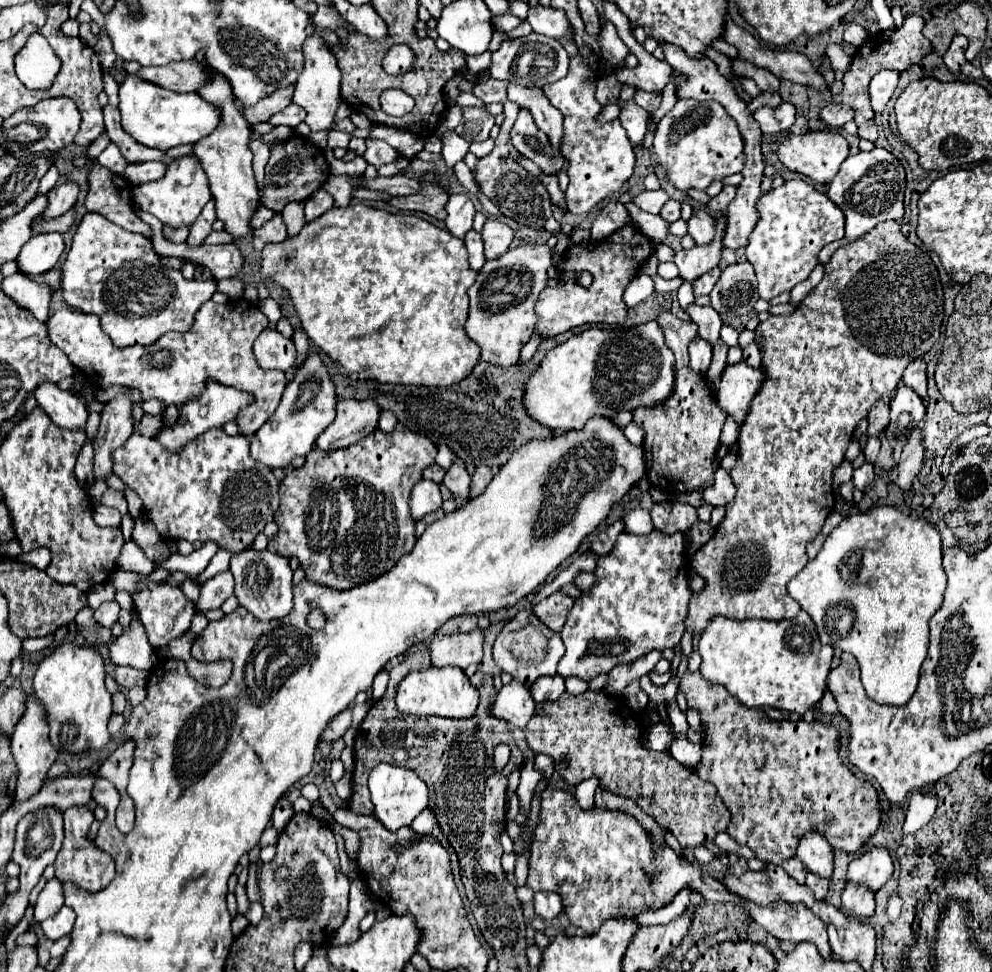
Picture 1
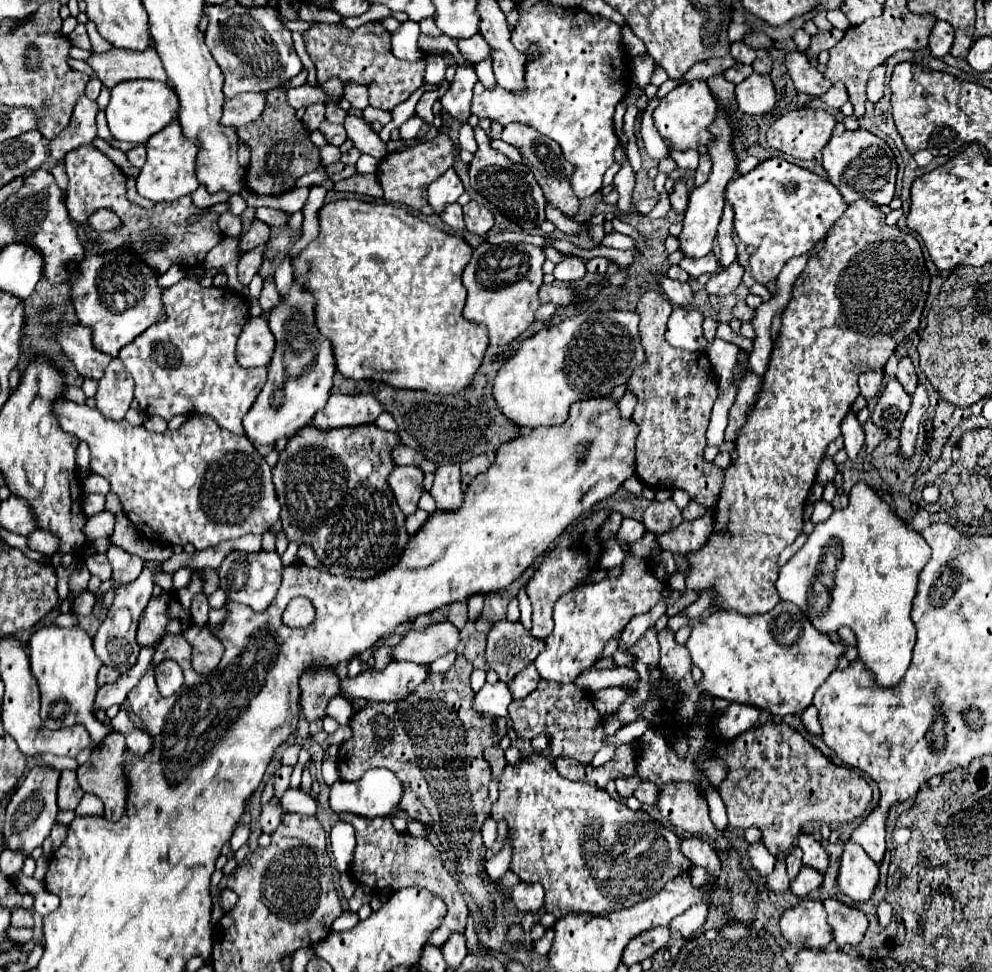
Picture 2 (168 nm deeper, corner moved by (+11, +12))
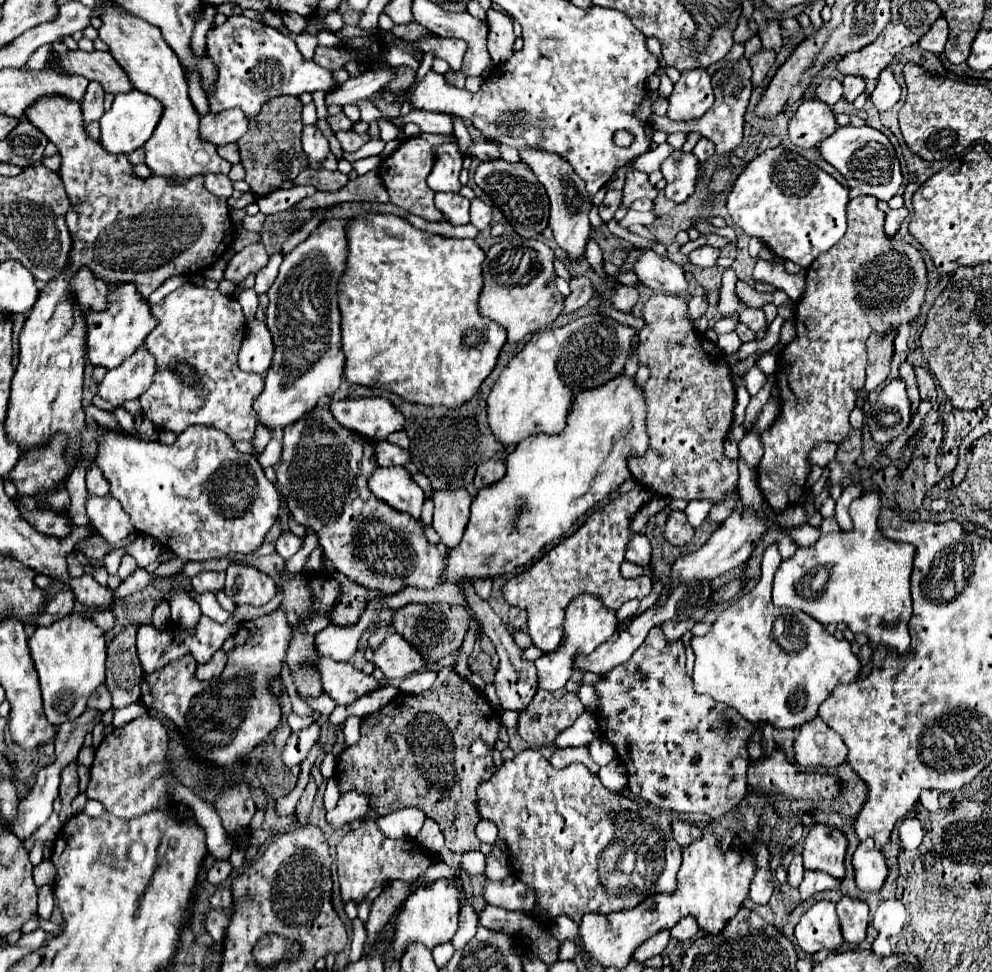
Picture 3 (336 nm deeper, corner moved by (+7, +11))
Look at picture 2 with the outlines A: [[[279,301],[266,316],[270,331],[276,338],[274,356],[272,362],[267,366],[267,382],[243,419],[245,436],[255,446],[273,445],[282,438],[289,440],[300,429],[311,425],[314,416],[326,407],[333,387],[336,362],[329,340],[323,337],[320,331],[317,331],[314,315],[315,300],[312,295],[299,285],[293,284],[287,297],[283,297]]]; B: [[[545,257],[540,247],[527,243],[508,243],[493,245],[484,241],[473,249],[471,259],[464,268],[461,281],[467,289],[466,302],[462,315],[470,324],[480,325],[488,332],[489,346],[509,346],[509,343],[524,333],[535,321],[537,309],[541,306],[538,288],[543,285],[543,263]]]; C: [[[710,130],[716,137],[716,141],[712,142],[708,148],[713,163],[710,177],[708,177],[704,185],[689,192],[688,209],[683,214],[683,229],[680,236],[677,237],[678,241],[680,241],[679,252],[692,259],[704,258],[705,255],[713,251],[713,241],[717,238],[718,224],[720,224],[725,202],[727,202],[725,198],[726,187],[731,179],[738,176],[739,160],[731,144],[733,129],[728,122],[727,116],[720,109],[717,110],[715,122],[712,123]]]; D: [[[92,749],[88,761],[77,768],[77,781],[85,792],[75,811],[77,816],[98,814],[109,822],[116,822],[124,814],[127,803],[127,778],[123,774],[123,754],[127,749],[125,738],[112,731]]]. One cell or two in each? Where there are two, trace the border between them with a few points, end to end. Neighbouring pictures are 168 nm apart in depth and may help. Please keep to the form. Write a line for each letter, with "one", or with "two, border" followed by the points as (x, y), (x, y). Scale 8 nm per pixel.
A: one
B: one
C: one
D: two, border (85, 792), (93, 792), (101, 800), (103, 815)

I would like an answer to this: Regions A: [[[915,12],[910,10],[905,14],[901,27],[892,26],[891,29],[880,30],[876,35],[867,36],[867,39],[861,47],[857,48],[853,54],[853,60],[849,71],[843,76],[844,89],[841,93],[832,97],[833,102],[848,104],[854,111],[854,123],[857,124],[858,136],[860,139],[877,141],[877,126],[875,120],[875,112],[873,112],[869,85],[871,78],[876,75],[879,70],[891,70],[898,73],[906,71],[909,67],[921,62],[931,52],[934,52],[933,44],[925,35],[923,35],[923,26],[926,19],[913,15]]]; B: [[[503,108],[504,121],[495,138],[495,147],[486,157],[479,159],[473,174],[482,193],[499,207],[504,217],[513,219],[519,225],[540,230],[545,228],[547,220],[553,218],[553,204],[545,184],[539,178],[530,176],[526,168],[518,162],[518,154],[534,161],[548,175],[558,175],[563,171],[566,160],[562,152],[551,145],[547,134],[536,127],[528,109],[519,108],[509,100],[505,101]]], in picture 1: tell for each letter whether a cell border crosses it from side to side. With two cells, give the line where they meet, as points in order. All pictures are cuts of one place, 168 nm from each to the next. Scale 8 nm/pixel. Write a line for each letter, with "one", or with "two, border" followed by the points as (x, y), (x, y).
A: one
B: two, border (520, 108), (509, 131), (510, 142), (518, 153)

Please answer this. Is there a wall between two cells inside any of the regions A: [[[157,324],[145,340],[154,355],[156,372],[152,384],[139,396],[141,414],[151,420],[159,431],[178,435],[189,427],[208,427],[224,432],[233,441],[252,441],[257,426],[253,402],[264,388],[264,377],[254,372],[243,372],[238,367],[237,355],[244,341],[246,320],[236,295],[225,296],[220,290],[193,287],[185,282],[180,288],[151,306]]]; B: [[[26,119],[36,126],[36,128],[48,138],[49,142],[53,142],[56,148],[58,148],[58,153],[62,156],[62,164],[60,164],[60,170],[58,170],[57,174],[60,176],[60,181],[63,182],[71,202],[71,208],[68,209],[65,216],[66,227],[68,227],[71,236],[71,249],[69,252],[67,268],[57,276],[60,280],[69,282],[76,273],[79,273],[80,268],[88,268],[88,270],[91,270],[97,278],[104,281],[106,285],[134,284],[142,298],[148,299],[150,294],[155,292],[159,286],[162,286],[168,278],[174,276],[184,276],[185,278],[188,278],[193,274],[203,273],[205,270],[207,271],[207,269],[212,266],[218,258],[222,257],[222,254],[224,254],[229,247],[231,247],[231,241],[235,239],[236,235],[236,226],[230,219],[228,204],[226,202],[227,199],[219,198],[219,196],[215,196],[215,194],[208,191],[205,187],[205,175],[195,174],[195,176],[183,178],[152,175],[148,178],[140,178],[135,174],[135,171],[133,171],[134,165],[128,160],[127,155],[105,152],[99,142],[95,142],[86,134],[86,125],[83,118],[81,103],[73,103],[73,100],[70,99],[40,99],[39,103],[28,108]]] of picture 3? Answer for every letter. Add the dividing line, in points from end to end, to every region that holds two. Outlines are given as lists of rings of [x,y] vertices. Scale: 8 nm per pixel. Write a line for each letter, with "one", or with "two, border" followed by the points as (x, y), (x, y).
A: one
B: one

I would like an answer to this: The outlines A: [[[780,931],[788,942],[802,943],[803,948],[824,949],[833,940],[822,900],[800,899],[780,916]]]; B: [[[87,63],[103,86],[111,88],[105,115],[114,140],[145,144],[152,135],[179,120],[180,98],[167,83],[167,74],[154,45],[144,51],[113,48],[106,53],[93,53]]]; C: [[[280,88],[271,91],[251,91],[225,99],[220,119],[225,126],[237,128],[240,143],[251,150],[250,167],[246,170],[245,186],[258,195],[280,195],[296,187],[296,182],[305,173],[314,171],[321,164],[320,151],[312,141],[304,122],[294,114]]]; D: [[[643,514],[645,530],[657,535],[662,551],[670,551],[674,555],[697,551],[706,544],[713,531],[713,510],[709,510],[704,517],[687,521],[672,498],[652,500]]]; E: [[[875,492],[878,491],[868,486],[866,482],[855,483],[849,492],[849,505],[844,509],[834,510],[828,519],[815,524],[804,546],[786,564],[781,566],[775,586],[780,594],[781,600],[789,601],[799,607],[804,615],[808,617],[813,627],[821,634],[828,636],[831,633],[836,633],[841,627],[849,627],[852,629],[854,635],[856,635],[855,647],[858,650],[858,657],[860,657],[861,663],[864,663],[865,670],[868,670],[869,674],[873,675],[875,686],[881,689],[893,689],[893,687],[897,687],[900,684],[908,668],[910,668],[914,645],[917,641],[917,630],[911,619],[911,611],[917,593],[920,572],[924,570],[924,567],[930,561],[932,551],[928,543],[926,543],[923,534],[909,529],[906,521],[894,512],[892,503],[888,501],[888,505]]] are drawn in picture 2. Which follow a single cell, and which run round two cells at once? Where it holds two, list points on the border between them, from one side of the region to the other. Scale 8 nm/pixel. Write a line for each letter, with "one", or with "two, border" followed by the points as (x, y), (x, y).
A: one
B: two, border (166, 82), (135, 78), (121, 81), (110, 87)
C: two, border (267, 92), (265, 104), (259, 117), (237, 128)
D: two, border (685, 520), (671, 528), (657, 536)
E: one

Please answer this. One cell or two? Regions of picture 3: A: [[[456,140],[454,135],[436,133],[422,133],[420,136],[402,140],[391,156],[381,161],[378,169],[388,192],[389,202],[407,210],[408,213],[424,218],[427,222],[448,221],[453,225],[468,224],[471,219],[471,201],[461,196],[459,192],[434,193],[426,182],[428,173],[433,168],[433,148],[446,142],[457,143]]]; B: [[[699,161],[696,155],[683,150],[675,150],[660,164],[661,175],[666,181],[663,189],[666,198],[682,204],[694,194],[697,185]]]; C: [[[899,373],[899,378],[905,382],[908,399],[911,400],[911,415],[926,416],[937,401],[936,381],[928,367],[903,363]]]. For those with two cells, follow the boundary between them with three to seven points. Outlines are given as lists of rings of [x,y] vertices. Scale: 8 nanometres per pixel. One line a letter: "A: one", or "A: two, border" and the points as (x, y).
A: two, border (435, 193), (435, 207), (445, 220)
B: one
C: two, border (913, 366), (912, 369), (920, 399), (916, 409), (917, 413)

